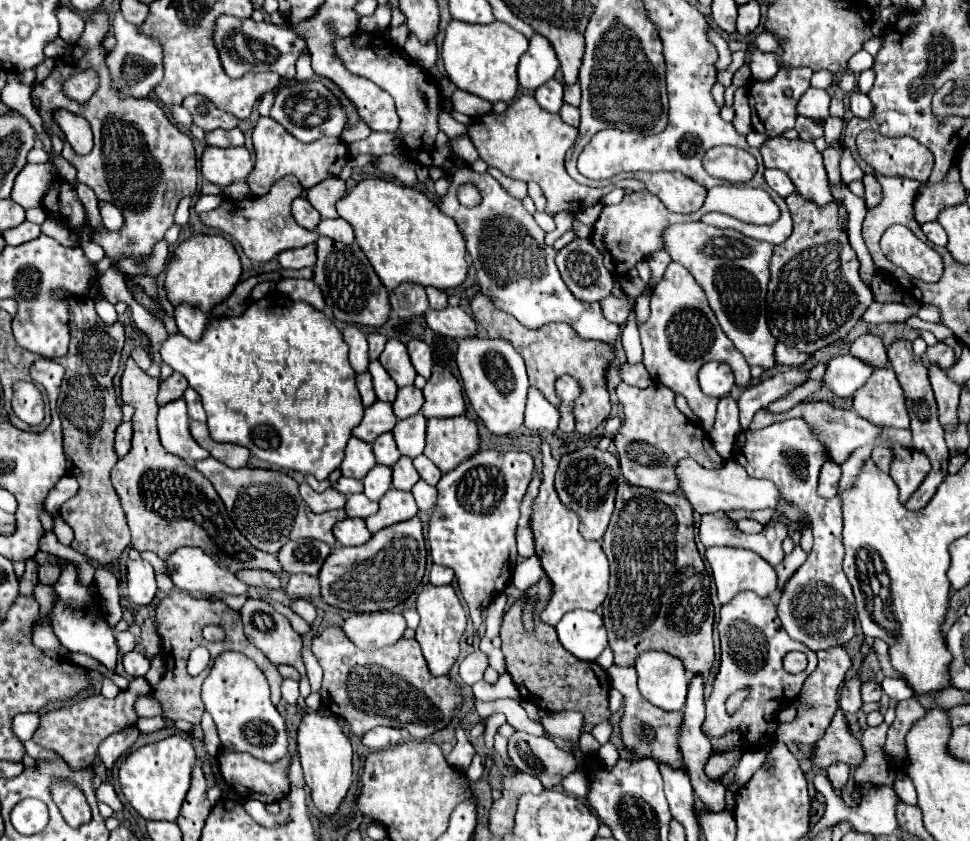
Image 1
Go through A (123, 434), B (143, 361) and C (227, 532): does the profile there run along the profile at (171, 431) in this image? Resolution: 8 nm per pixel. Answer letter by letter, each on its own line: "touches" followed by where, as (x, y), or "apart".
A: apart
B: apart
C: touches (163, 445)

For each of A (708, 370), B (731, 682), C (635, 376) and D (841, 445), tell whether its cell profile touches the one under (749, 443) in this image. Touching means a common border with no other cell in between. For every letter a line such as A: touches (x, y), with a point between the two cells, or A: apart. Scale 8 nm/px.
A: apart
B: touches (788, 633)
C: apart
D: touches (795, 418)

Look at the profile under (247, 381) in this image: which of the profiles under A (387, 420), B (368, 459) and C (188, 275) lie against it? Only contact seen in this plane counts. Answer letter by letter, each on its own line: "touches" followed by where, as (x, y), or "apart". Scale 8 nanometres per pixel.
A: touches (358, 423)
B: touches (344, 451)
C: touches (189, 338)

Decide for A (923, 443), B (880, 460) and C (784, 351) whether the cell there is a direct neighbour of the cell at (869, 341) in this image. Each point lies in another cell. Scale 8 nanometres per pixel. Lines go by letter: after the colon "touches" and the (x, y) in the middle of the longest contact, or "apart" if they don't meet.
A: touches (887, 357)
B: apart
C: apart

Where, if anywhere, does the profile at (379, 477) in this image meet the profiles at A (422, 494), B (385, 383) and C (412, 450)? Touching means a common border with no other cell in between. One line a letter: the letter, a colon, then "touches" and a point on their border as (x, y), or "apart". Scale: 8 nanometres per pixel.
A: apart
B: apart
C: apart

